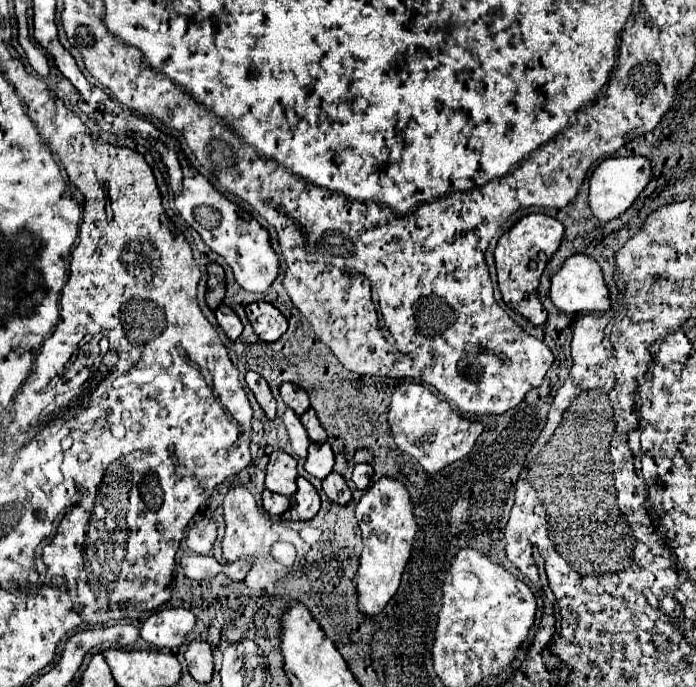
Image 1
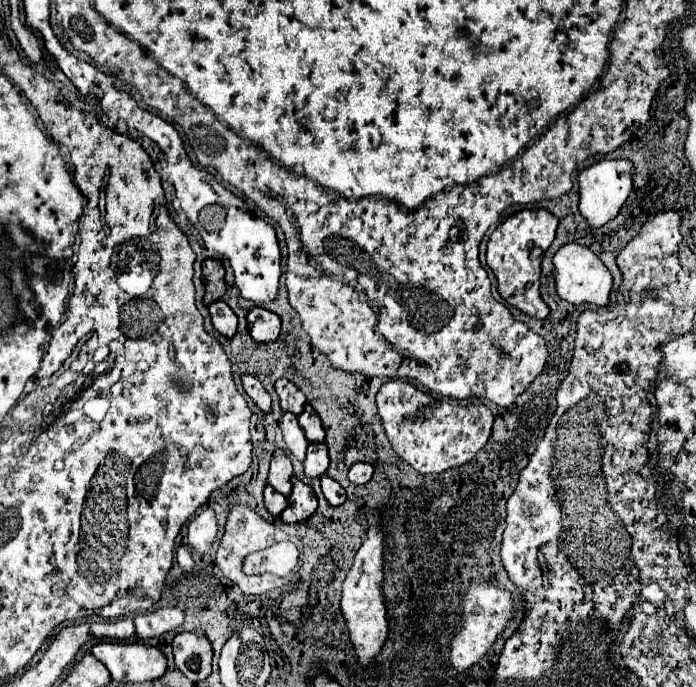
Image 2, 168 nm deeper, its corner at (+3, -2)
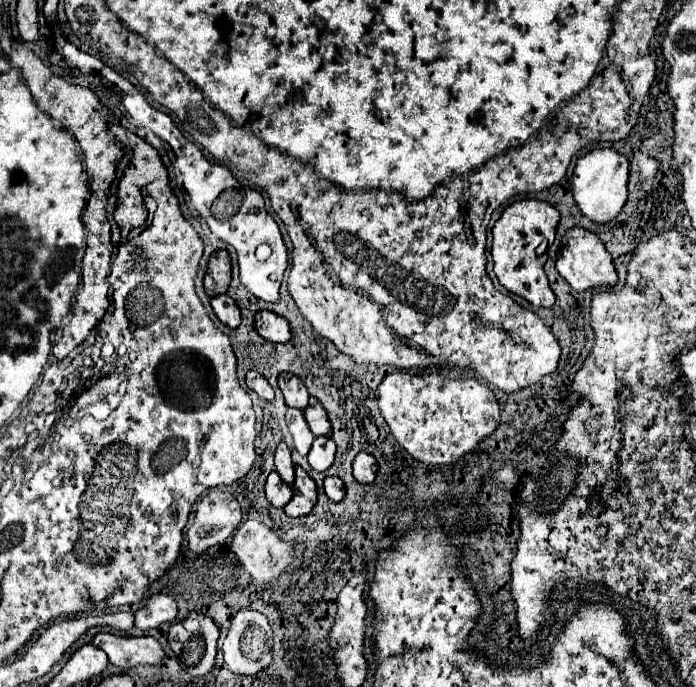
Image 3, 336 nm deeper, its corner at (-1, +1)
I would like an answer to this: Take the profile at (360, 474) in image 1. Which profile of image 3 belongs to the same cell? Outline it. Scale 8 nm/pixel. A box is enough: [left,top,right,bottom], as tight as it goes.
[353,452,377,484]

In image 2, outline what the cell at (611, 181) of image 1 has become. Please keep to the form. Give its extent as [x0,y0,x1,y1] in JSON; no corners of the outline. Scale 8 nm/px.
[577,159,633,227]

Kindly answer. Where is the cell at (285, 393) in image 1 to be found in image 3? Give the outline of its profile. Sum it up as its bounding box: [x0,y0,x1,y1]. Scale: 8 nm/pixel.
[279,374,309,410]

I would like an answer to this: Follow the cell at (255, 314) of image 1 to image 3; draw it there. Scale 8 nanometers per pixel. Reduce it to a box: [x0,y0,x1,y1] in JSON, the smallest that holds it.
[255,310,291,342]

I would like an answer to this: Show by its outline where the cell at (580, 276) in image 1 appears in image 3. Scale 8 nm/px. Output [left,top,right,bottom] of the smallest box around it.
[557,228,617,292]

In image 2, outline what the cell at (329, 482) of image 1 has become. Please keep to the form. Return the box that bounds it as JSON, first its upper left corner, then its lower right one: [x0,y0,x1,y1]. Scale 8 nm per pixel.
[321,475,345,505]

